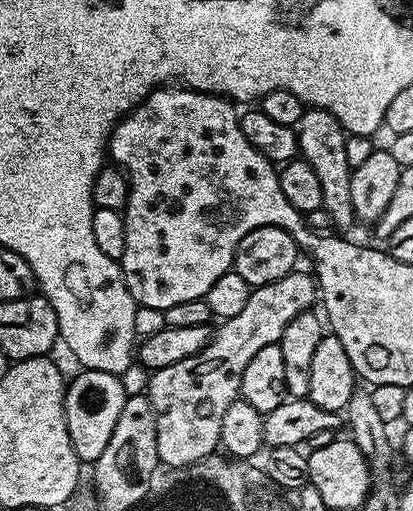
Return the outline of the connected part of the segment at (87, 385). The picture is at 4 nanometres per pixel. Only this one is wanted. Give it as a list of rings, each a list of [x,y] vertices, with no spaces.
[[[79,370],[68,380],[65,388],[65,420],[67,433],[71,437],[71,445],[82,464],[92,465],[97,462],[99,453],[107,449],[107,441],[111,441],[111,432],[119,421],[119,413],[123,410],[123,401],[127,398],[120,378],[102,371]]]

